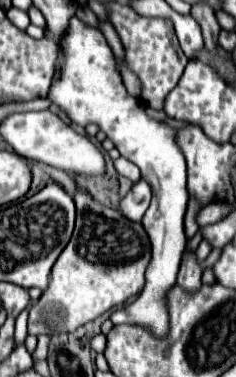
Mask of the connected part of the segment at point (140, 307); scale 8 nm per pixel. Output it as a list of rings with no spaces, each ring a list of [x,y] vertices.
[[[76,16],[70,20],[70,28],[62,40],[62,76],[52,84],[48,98],[52,104],[58,104],[66,110],[72,122],[86,126],[90,122],[98,124],[102,132],[114,142],[118,152],[134,162],[142,178],[152,186],[152,204],[142,218],[142,226],[152,244],[152,258],[146,270],[146,284],[140,296],[122,308],[120,312],[112,312],[110,320],[114,324],[132,324],[150,330],[156,338],[164,338],[168,334],[168,292],[176,284],[176,274],[182,262],[182,254],[186,248],[184,236],[184,214],[188,206],[186,192],[186,162],[178,144],[174,140],[174,130],[166,124],[152,120],[144,114],[144,104],[138,98],[130,98],[122,78],[114,66],[114,54],[106,44],[106,38],[100,30],[84,24]]]

